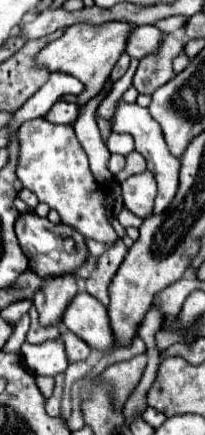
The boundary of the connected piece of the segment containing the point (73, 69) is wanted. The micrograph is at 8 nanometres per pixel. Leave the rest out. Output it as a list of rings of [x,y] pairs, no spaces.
[[[111,21],[103,25],[87,25],[87,23],[71,25],[65,29],[63,37],[59,37],[57,41],[43,47],[43,51],[39,51],[39,55],[35,57],[35,67],[47,69],[49,73],[63,71],[67,75],[77,77],[79,81],[87,85],[86,100],[80,100],[80,104],[77,104],[80,113],[83,105],[101,91],[113,65],[117,63],[119,55],[125,51],[125,41],[127,41],[129,31],[131,31],[131,25],[123,21]]]

